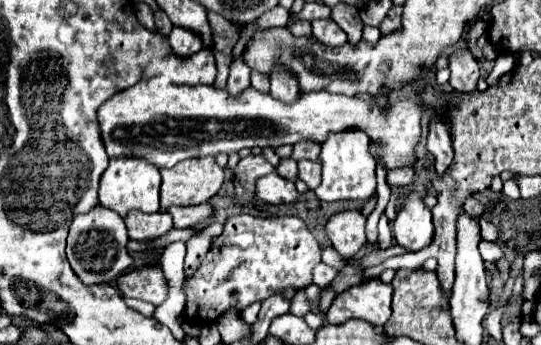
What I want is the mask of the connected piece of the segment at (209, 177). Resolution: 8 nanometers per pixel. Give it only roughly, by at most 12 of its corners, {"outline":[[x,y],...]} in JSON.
{"outline":[[214,157],[162,173],[160,207],[212,199],[224,169]]}

